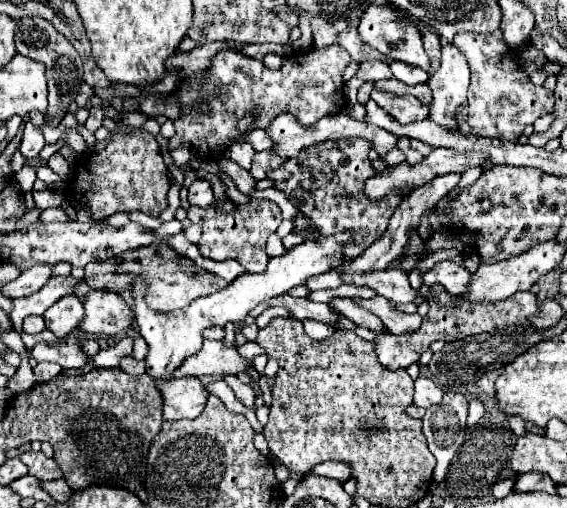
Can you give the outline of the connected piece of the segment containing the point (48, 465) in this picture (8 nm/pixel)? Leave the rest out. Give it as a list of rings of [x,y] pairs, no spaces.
[[[34,451],[22,453],[20,459],[30,469],[30,475],[34,475],[40,481],[54,481],[54,479],[62,477],[62,469],[58,467],[58,463],[50,457],[46,457],[42,451],[40,453],[34,453]]]

